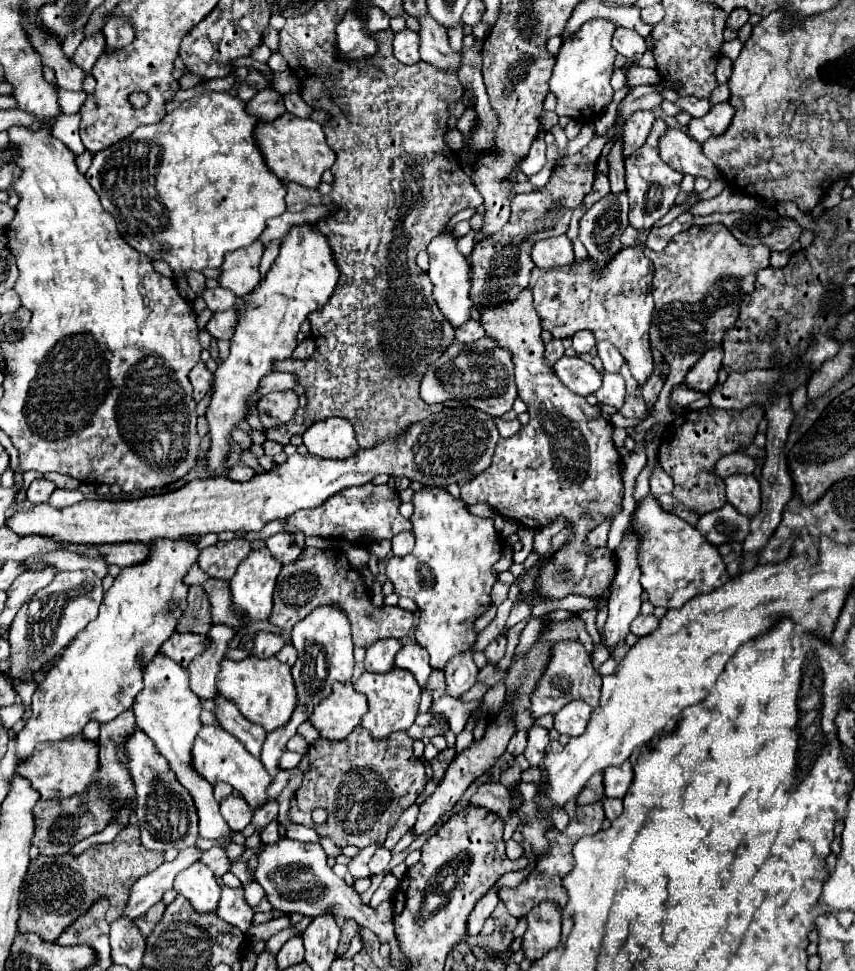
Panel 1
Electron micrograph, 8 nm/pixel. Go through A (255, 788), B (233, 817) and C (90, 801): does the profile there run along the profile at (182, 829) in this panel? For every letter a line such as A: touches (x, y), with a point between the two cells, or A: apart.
A: apart
B: apart
C: touches (129, 770)

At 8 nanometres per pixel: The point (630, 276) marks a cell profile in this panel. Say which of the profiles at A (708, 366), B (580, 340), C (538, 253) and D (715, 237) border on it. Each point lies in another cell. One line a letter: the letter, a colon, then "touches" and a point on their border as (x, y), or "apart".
A: apart
B: touches (585, 330)
C: touches (558, 268)
D: touches (651, 292)

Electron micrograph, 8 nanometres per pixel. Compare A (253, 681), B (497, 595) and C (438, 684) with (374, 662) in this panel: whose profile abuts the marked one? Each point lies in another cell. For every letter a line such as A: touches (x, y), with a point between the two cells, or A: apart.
A: apart
B: apart
C: apart

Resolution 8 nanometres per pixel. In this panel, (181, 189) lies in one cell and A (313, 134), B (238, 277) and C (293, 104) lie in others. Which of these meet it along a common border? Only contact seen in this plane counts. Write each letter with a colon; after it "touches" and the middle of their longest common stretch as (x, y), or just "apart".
A: touches (264, 156)
B: touches (236, 250)
C: apart

